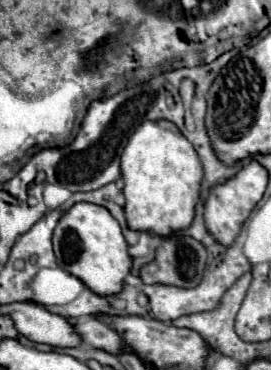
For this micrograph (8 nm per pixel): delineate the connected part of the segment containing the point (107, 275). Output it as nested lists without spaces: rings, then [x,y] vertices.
[[[77,202],[57,222],[53,230],[53,250],[57,264],[81,278],[95,294],[117,294],[123,288],[123,278],[131,272],[131,256],[117,220],[99,204]]]

